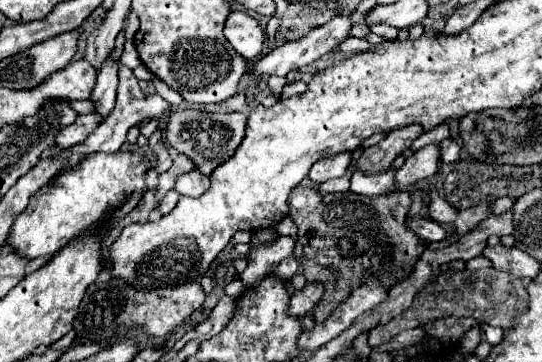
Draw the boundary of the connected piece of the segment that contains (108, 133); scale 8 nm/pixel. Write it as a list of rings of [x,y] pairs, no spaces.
[[[119,64],[119,86],[117,86],[117,104],[113,108],[113,112],[109,114],[109,118],[105,118],[105,122],[101,122],[97,126],[97,130],[93,134],[89,134],[89,138],[77,146],[71,146],[67,150],[61,150],[59,154],[53,154],[51,158],[61,158],[61,160],[67,160],[67,164],[63,166],[65,170],[67,168],[73,168],[77,164],[81,164],[89,154],[93,152],[117,152],[121,148],[121,144],[125,142],[125,136],[127,136],[127,130],[135,124],[139,124],[141,120],[145,118],[159,118],[163,114],[169,112],[169,104],[161,98],[161,96],[145,96],[137,84],[137,78],[135,78],[133,71],[123,64]]]

